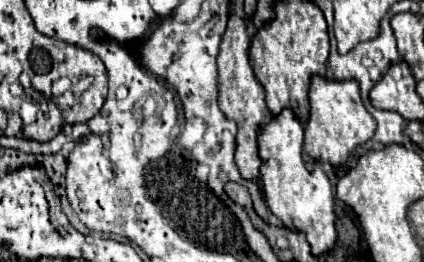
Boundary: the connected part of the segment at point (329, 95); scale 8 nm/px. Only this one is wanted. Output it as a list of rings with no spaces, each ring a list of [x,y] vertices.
[[[321,76],[311,78],[309,88],[309,122],[305,126],[303,150],[313,162],[331,164],[333,168],[343,166],[357,148],[361,148],[375,134],[375,118],[365,110],[359,86],[355,80],[335,82]]]

